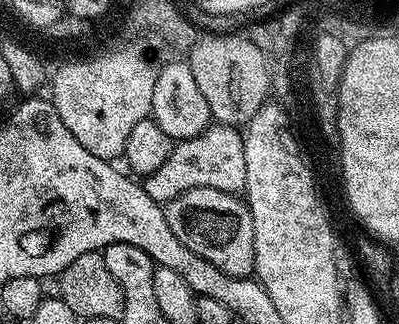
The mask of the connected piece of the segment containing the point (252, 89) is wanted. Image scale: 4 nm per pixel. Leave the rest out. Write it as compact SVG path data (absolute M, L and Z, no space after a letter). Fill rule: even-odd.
M237 39L207 40L196 48L191 68L216 124L239 129L255 116L266 91L266 75L259 52L251 44Z

